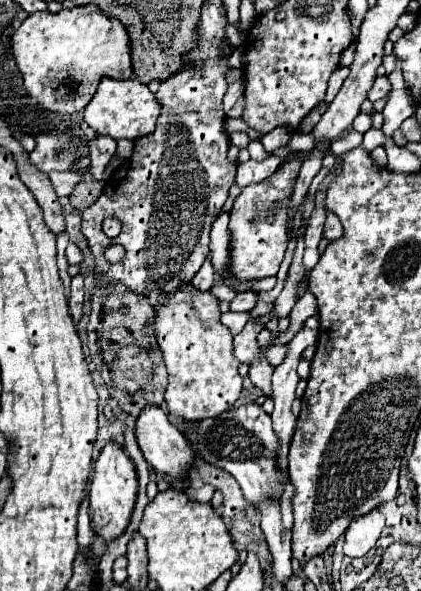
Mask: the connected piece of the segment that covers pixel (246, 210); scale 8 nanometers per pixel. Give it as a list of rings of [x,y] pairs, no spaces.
[[[286,160],[274,176],[260,184],[252,184],[240,192],[234,200],[230,212],[230,232],[232,232],[232,262],[230,274],[250,274],[250,278],[266,278],[278,274],[280,262],[284,260],[286,250],[286,232],[288,232],[288,200],[300,170],[300,160]]]

